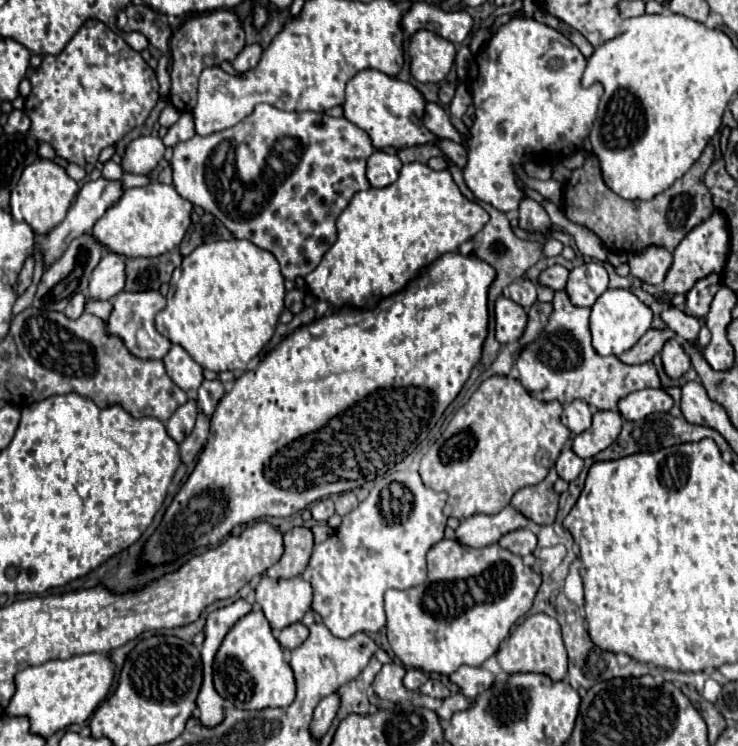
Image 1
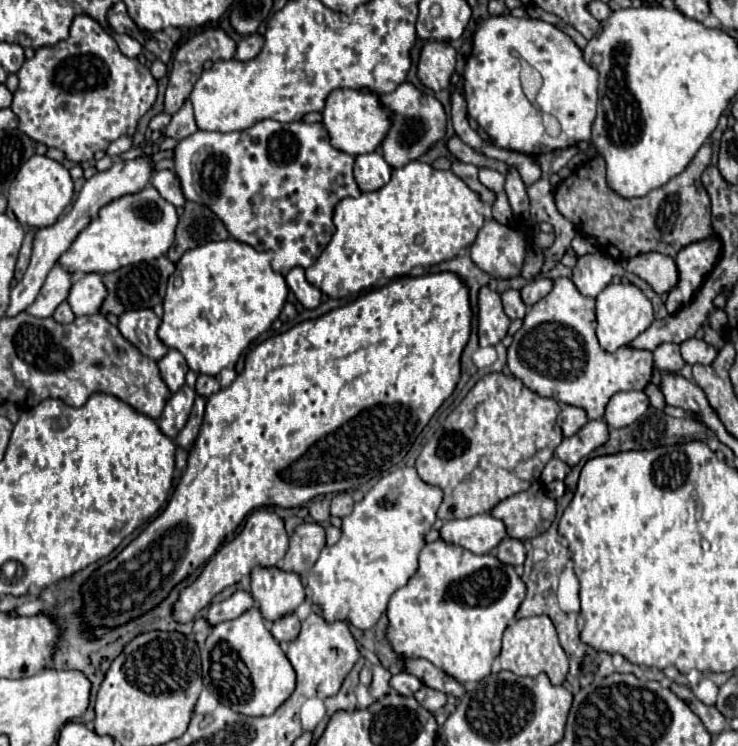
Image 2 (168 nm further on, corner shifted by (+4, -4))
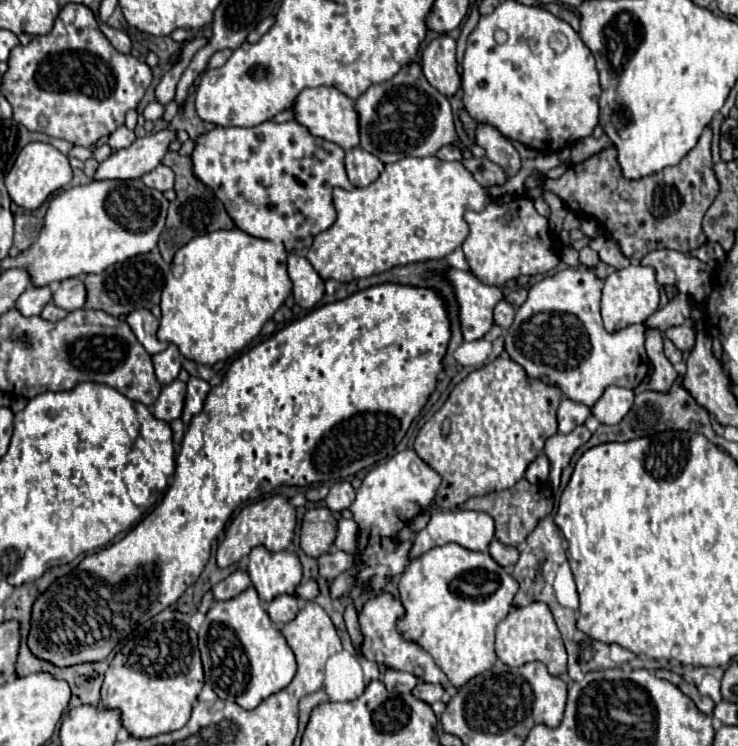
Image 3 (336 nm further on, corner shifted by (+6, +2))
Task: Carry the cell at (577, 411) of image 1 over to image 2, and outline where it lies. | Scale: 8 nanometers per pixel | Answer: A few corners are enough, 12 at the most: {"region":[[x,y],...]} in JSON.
{"region":[[564,405],[558,423],[572,437],[588,421],[580,407]]}

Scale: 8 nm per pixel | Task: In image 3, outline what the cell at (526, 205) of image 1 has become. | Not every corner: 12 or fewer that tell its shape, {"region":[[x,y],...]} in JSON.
{"region":[[478,123],[474,143],[514,177],[520,155],[496,127]]}

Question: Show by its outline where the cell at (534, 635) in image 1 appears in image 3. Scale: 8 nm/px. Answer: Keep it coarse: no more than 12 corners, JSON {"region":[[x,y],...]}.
{"region":[[546,603],[514,607],[496,627],[508,667],[542,661],[566,673],[566,649]]}

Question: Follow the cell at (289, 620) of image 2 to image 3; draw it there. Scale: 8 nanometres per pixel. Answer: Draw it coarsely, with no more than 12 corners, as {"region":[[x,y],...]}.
{"region":[[278,595],[266,607],[274,623],[288,623],[298,613],[296,595]]}

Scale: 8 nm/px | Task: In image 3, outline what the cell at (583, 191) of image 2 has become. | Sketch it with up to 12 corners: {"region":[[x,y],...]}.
{"region":[[712,129],[678,165],[636,181],[616,147],[542,189],[592,215],[638,263],[706,243],[720,191]]}

